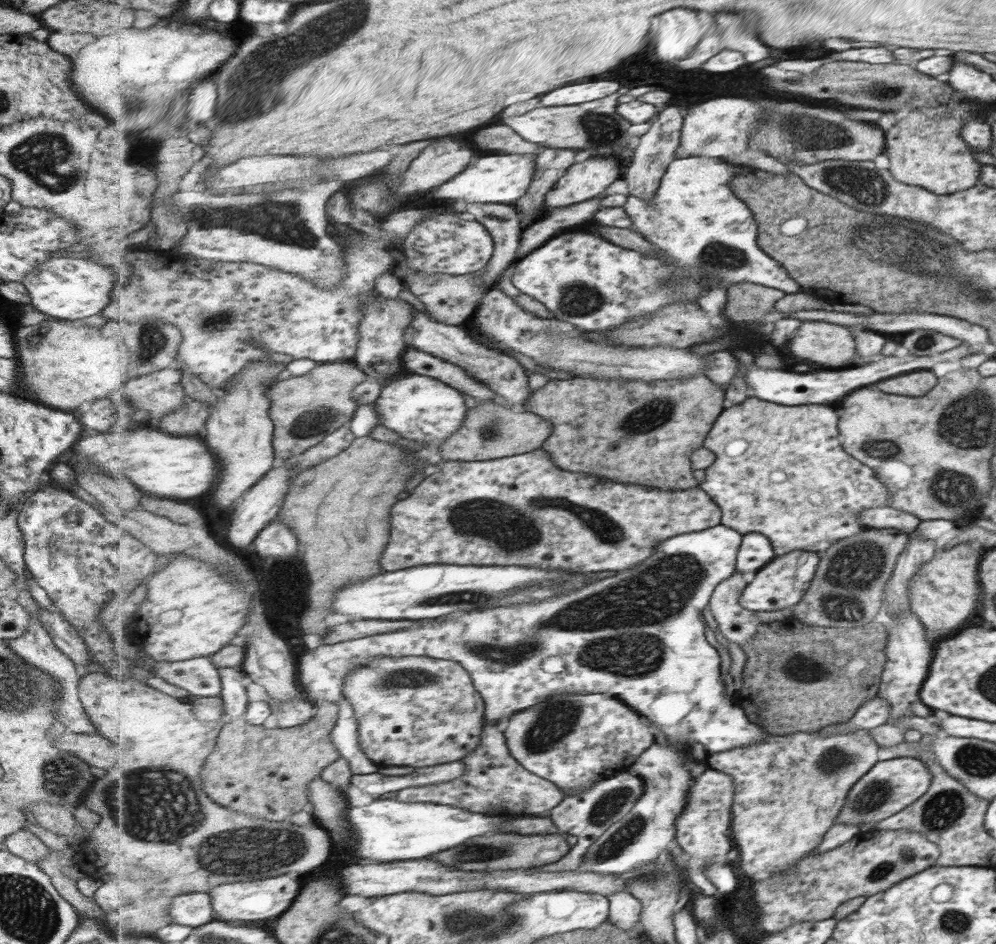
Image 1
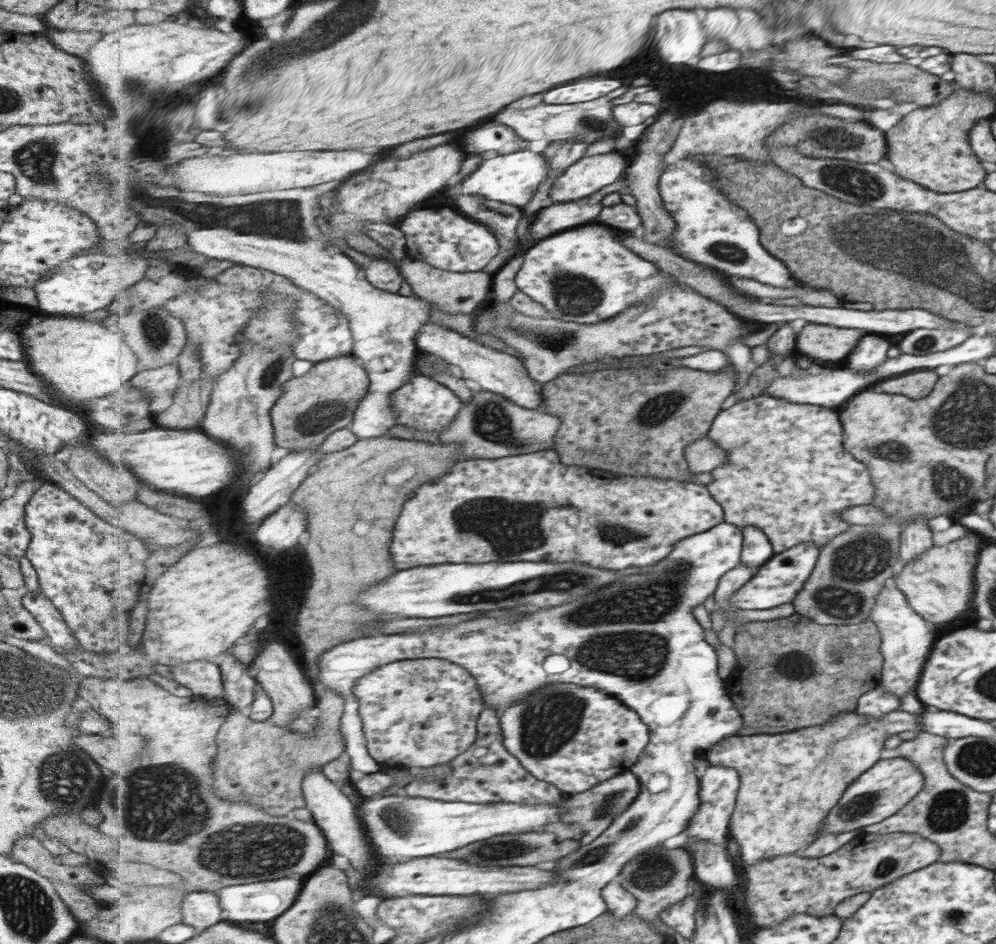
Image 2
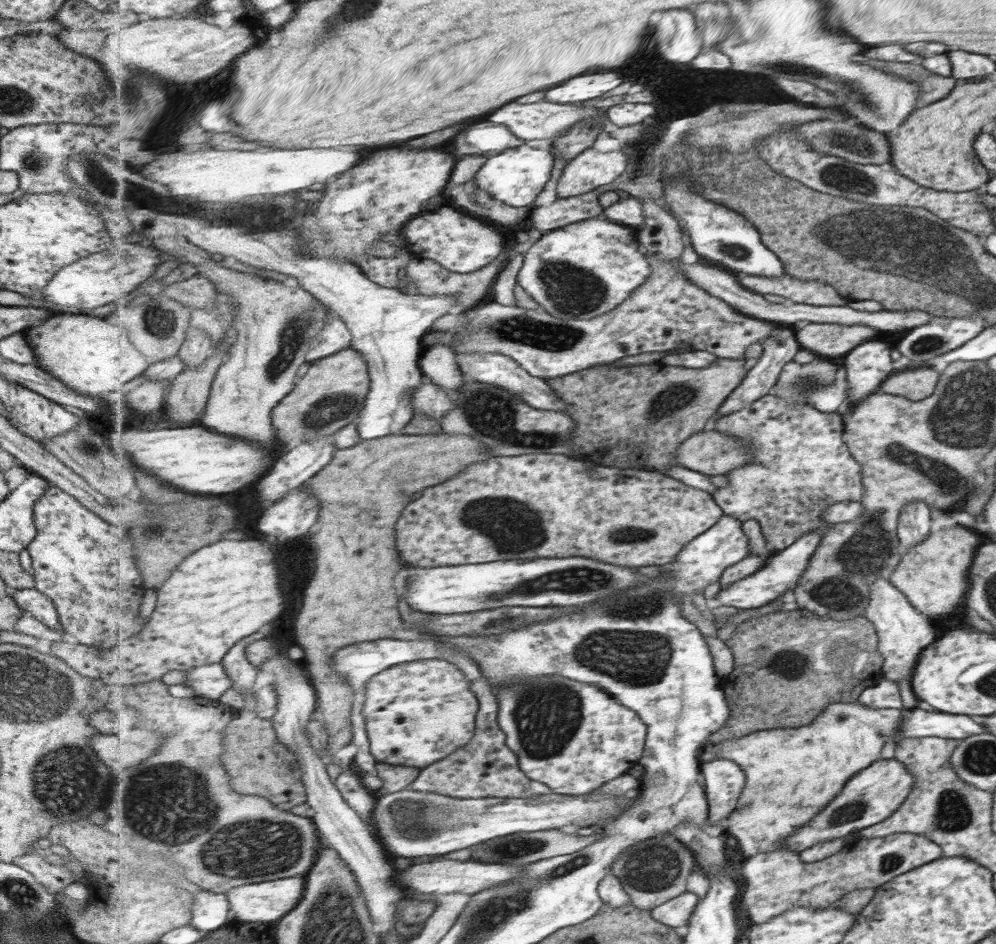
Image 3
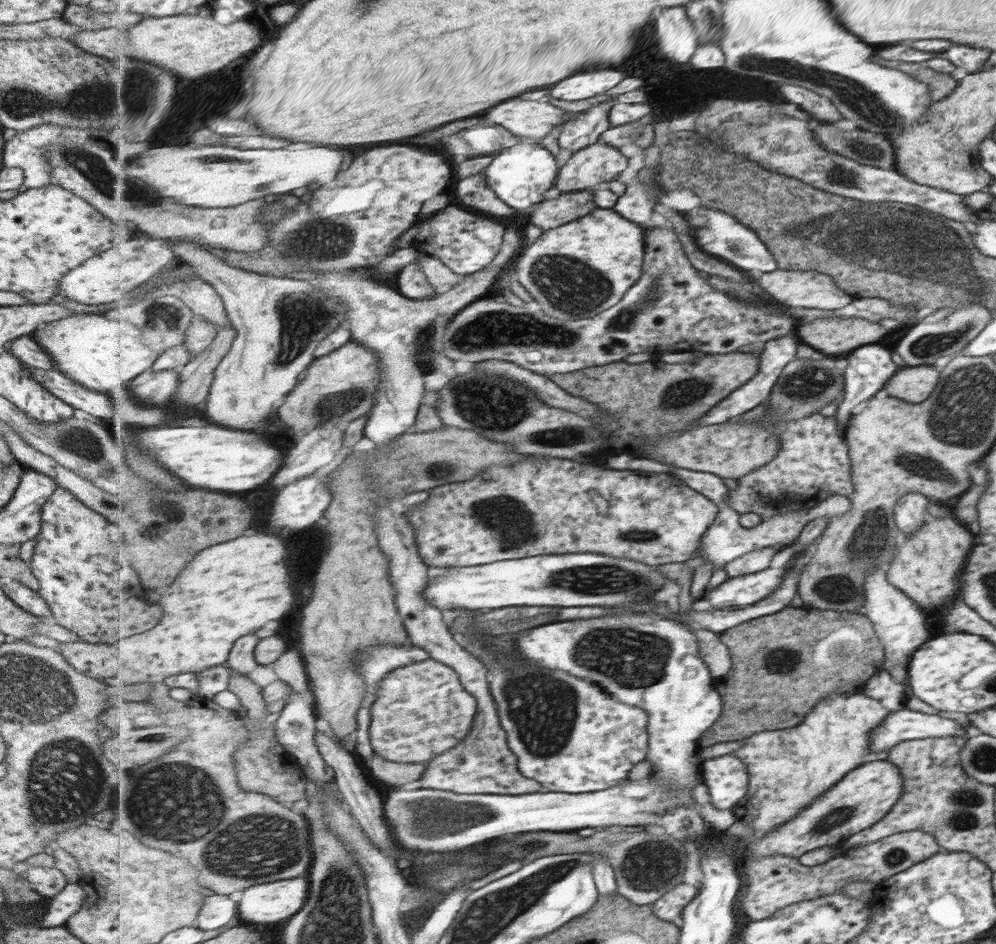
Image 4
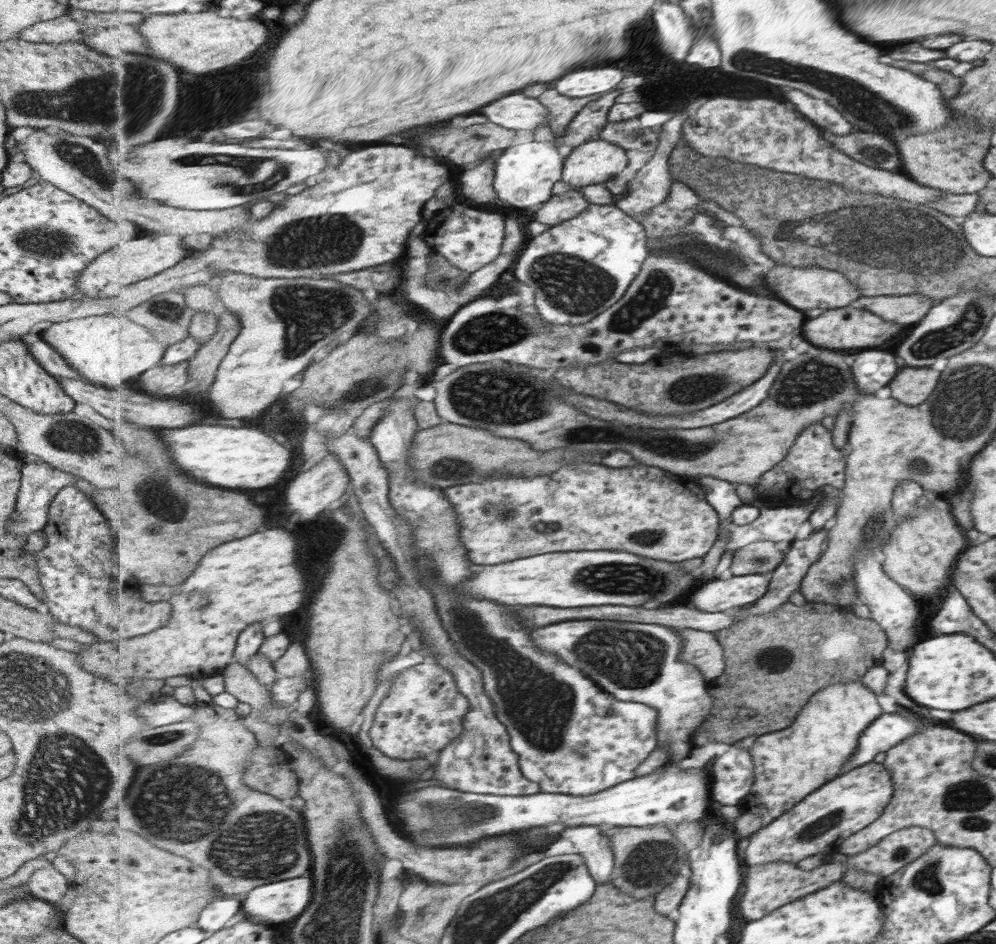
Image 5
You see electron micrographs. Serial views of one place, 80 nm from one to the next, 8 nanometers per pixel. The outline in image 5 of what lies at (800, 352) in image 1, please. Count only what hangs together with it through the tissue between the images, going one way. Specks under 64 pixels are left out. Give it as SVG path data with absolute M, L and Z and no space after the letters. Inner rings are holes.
M849 304L845 308L823 311L817 315L817 318L807 319L807 322L801 328L801 332L803 332L805 340L811 342L813 346L847 350L847 348L879 346L879 344L891 340L899 332L899 326L897 326L897 323L891 324L891 322L883 320L880 316L875 316L872 312L855 308Z

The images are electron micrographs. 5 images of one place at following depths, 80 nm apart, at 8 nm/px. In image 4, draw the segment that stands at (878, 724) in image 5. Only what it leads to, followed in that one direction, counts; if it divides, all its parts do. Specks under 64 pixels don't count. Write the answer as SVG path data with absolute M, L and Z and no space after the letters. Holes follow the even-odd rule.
M899 710L890 712L890 715L879 724L879 728L869 735L871 757L879 751L889 750L901 741L944 737L945 735L963 735L965 738L977 736L980 732L969 727L968 722L957 723L953 719L941 716L929 716L913 710Z

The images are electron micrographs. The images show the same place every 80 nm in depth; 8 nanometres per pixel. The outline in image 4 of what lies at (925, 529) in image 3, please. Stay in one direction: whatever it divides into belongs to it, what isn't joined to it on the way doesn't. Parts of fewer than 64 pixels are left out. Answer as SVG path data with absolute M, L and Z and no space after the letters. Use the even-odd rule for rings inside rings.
M907 493L895 503L895 524L903 535L914 533L925 521L927 500L919 493Z

